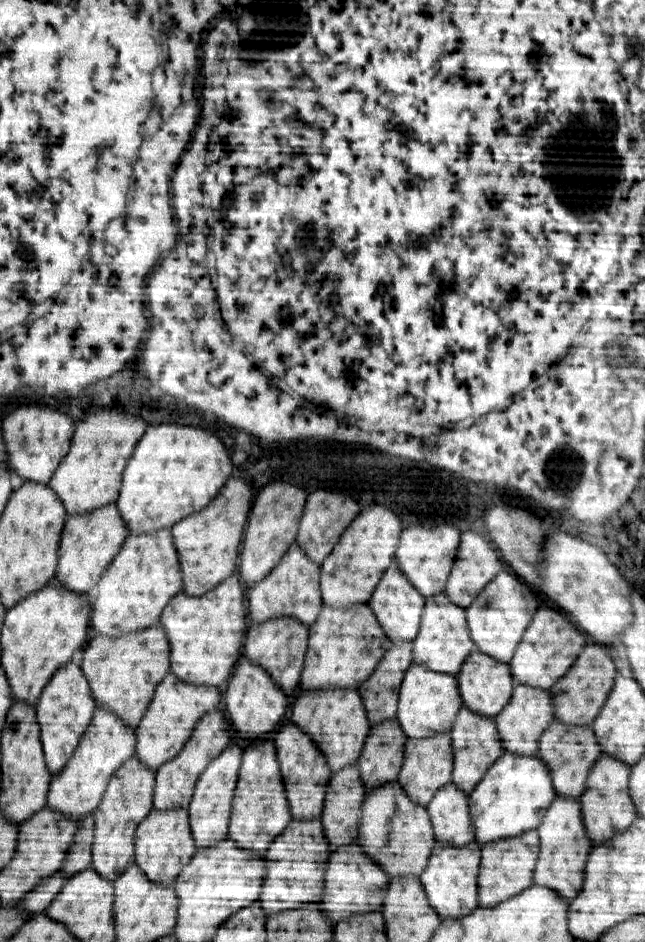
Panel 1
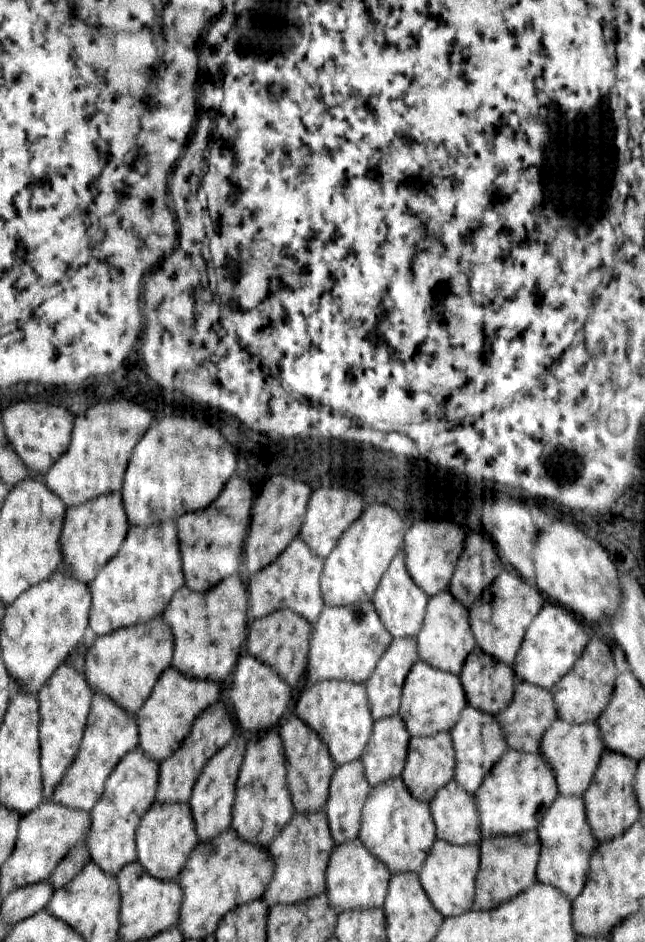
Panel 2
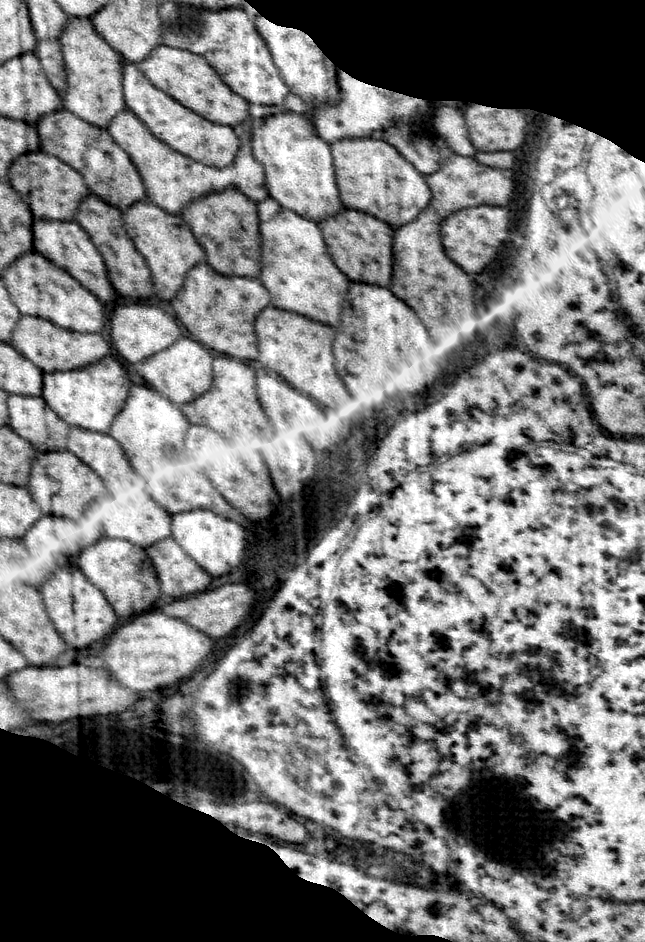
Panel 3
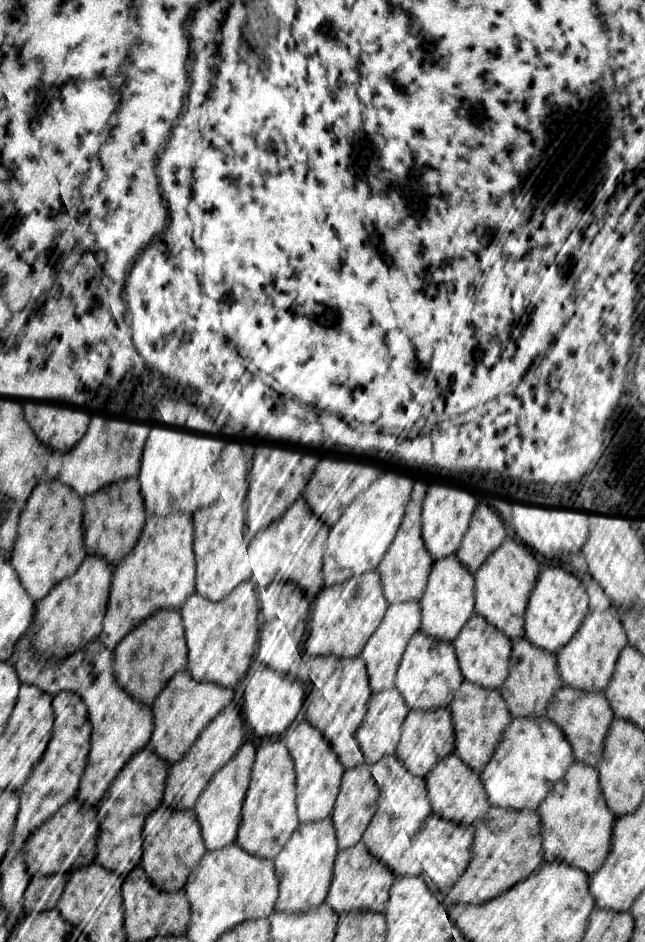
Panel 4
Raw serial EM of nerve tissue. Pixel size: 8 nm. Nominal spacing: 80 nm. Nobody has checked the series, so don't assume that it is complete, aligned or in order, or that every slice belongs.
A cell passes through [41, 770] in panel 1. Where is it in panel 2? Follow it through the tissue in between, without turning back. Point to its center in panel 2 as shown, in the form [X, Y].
[20, 786]

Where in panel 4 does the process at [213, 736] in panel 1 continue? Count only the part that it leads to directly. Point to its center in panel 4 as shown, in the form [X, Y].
[186, 781]

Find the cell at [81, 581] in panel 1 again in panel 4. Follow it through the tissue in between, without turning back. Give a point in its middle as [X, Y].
[113, 521]

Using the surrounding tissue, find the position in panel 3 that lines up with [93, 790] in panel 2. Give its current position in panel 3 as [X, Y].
[119, 135]

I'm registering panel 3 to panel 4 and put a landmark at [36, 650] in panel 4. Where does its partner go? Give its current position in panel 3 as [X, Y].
[286, 134]

